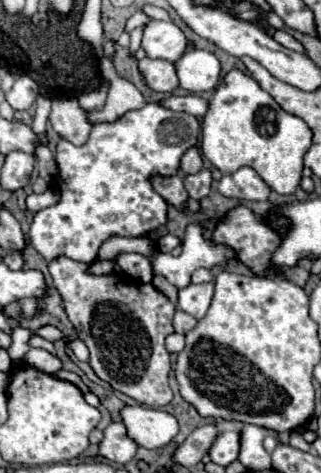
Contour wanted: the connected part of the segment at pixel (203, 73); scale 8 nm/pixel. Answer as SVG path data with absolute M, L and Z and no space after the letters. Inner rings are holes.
M190 49L174 63L174 67L180 79L180 87L190 93L210 91L220 81L220 63L208 51Z

